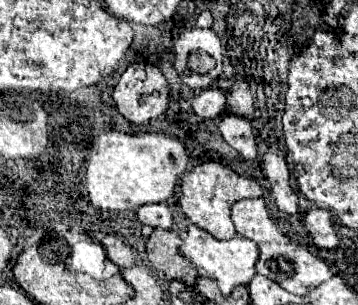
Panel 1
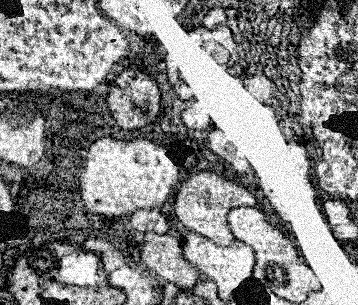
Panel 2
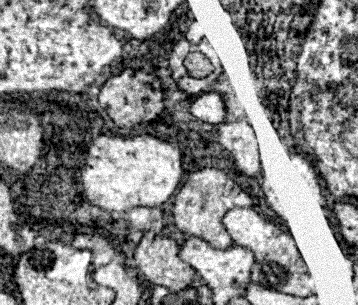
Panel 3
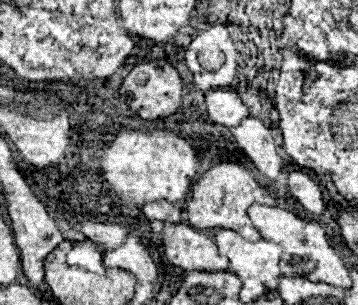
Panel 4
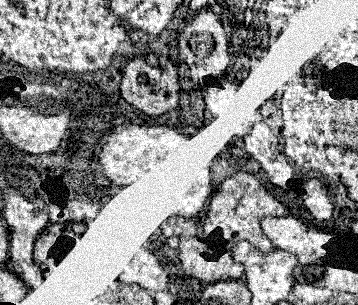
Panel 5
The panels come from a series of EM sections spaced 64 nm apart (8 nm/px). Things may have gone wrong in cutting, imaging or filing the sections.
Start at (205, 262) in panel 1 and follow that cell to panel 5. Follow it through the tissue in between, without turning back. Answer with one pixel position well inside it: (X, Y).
(270, 276)

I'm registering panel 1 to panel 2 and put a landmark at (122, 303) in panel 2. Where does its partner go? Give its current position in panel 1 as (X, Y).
(131, 296)

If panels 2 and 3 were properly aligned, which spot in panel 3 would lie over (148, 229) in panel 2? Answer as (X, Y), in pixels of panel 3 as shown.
(142, 229)

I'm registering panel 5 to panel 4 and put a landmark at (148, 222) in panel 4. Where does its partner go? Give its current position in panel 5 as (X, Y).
(163, 240)

